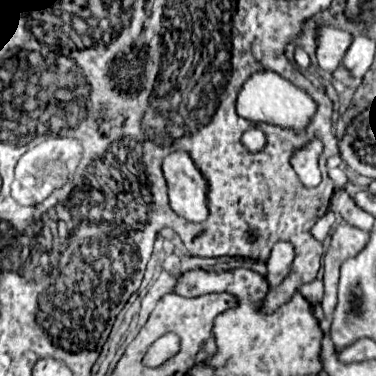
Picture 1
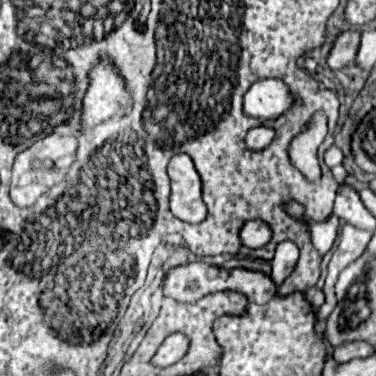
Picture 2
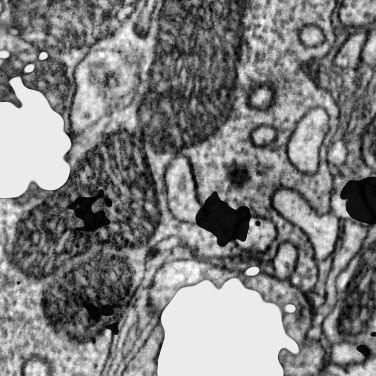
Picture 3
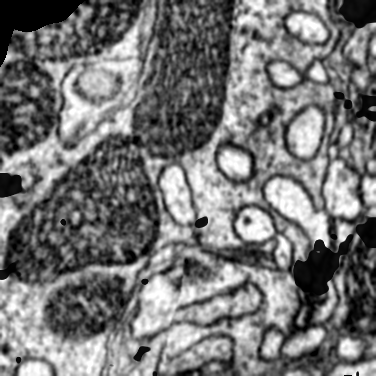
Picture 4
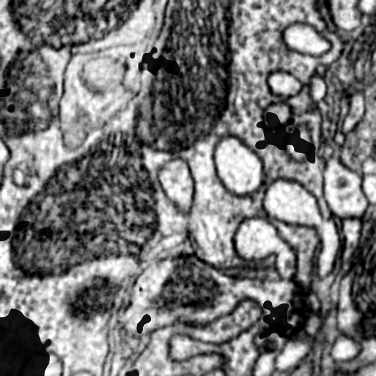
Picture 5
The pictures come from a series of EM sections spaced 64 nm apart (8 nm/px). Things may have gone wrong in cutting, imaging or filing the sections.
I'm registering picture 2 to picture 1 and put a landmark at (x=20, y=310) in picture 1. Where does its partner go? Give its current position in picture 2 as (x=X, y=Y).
(x=20, y=306)

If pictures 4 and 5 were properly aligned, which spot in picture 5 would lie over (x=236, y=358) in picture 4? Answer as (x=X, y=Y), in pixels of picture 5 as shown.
(x=234, y=371)

